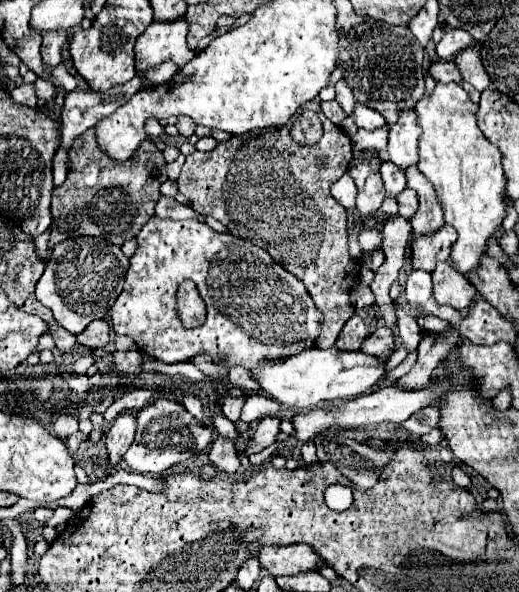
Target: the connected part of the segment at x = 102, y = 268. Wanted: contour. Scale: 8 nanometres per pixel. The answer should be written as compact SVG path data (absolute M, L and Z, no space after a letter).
M73 238L53 248L45 272L37 282L37 300L53 312L53 318L71 334L81 334L93 320L105 320L115 298L123 290L129 260L119 246L103 238Z

